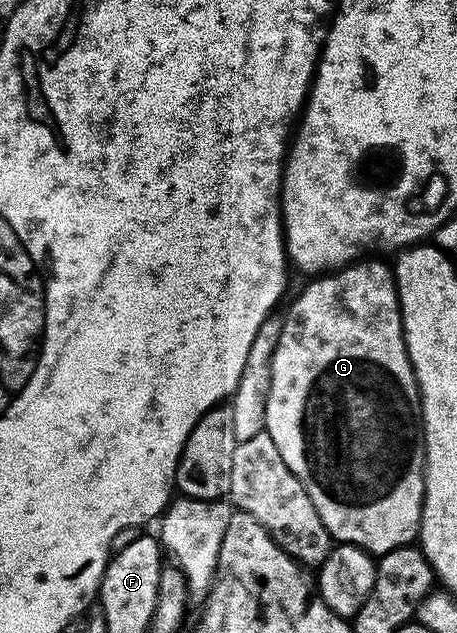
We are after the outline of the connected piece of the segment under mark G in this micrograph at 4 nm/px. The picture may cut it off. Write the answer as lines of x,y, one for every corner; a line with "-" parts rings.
362,258
357,262
343,266
329,274
319,275
294,301
290,309
284,312
280,342
272,358
272,386
268,390
266,407
266,427
264,431
276,442
280,458
300,478
316,514
324,522
335,541
355,544
371,554
391,552
407,547
417,537
418,527
422,525
422,499
426,489
426,443
422,437
422,397
418,394
418,380
414,376
414,367
406,349
406,335
402,329
402,307
398,305
398,285
394,282
391,265
381,264
378,258

